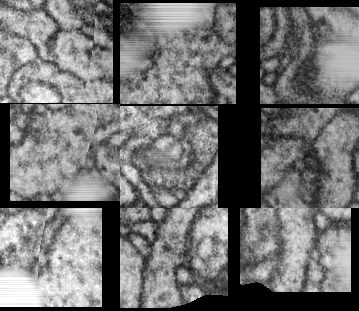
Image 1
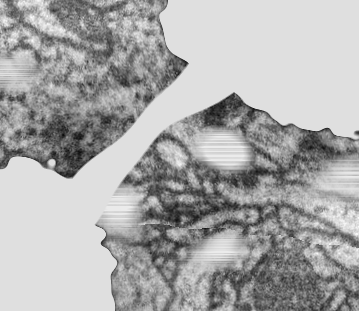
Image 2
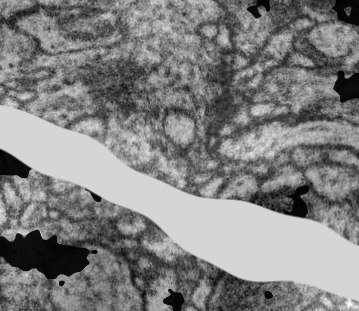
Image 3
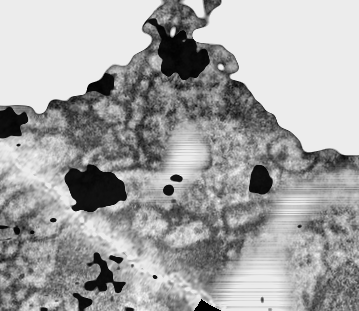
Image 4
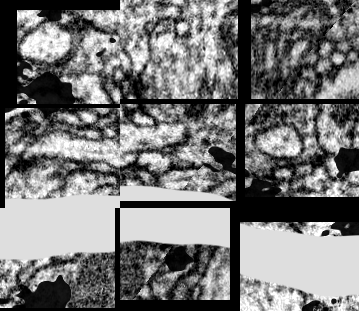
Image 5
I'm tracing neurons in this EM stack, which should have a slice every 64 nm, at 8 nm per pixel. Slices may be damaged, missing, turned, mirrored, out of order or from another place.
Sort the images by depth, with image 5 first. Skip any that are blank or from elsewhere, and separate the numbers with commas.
5, 4, 3, 2, 1

